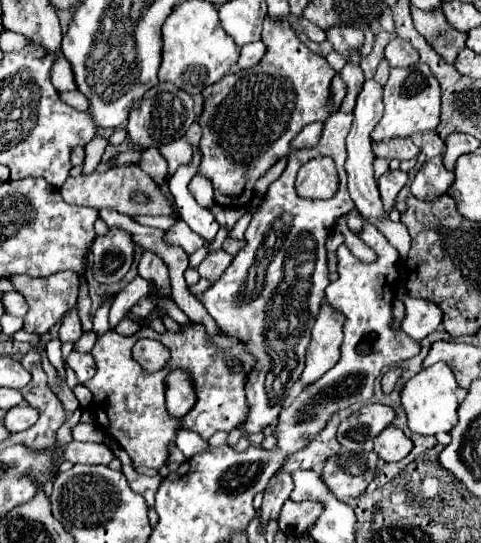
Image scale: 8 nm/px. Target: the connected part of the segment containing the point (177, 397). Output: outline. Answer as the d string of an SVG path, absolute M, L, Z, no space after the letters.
M185 370L169 372L165 376L165 404L167 404L169 416L179 420L193 408L195 402L197 402L197 396L195 396L195 388L189 372Z

